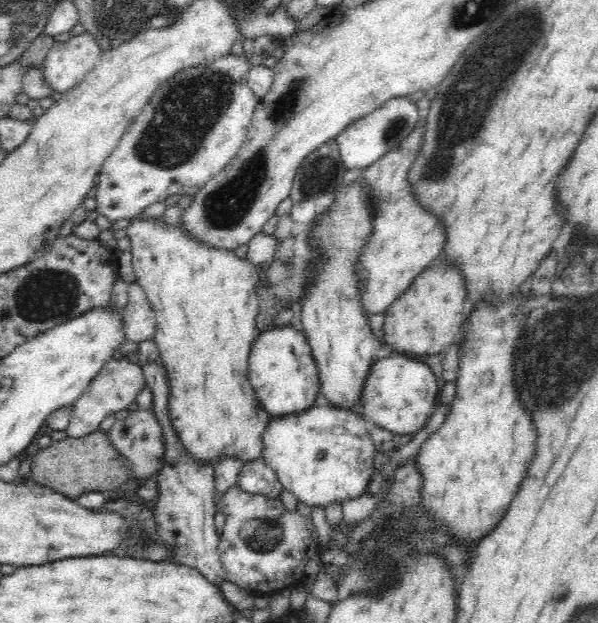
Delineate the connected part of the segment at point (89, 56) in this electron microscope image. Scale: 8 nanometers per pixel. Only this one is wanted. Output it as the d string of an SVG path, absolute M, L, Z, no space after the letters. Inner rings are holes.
M85 31L67 41L54 42L42 67L45 82L64 94L83 81L102 53L93 34Z

